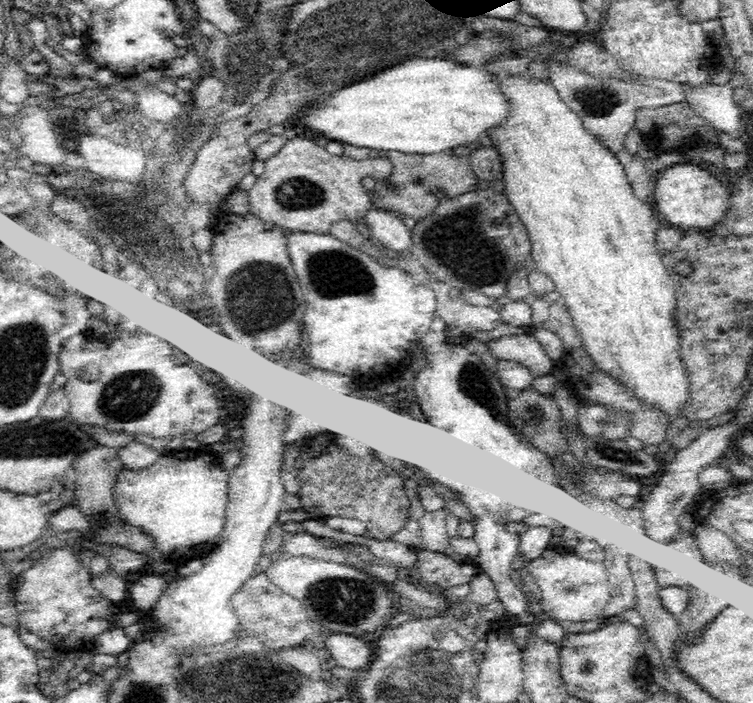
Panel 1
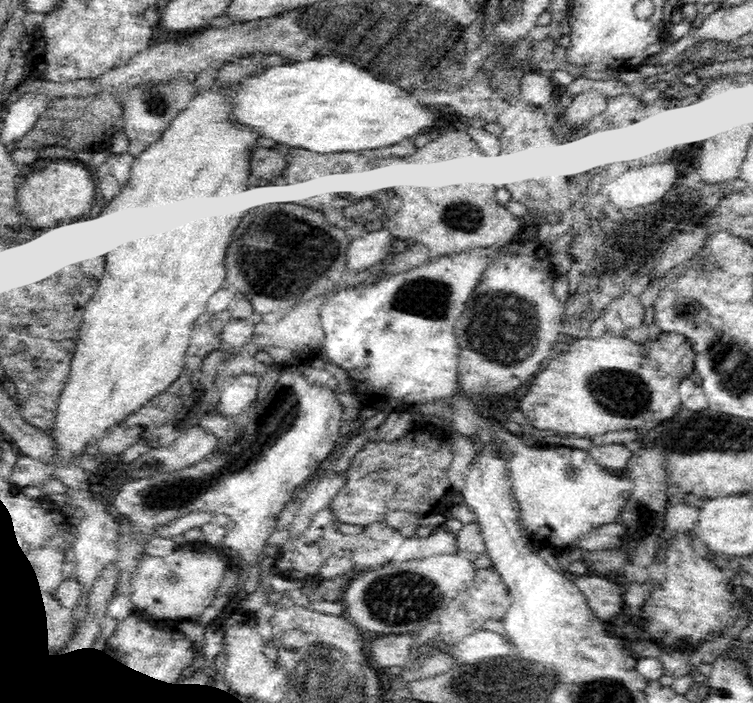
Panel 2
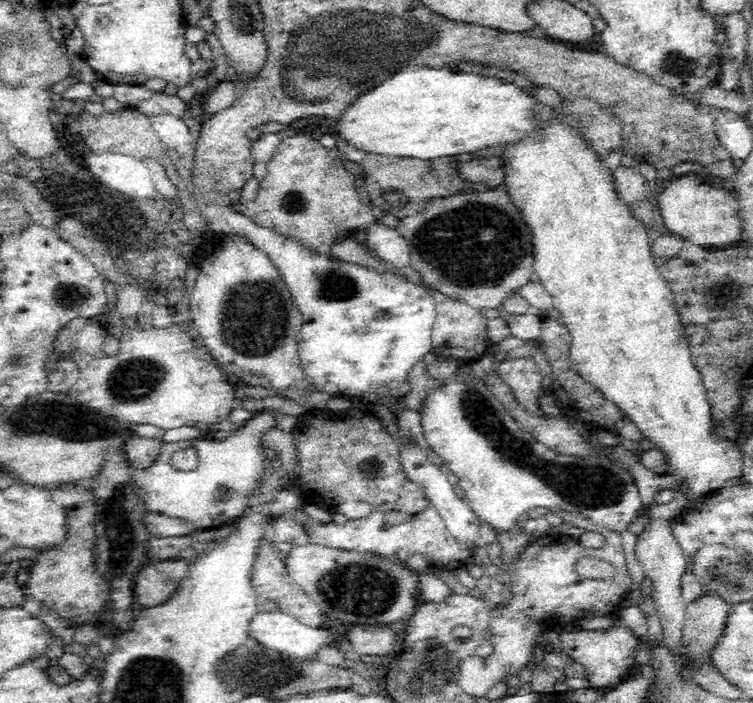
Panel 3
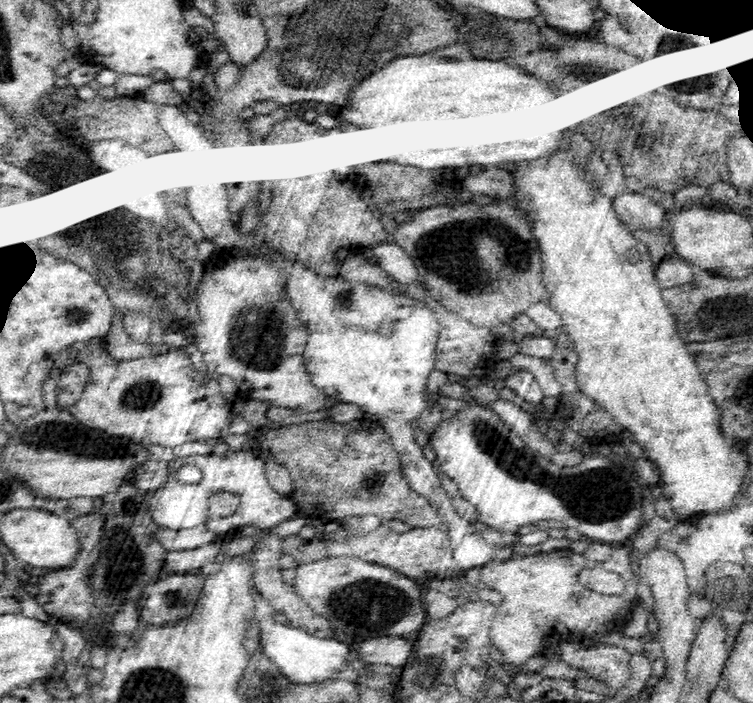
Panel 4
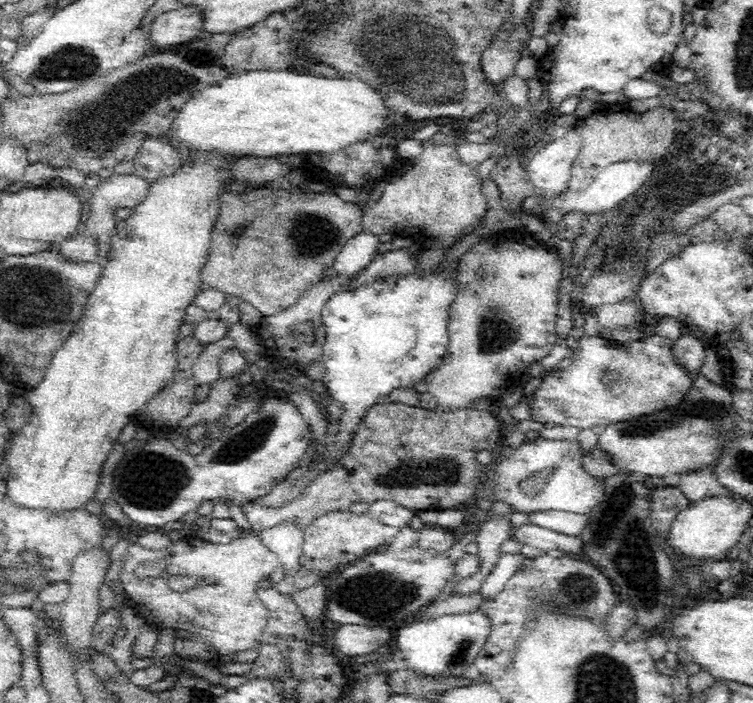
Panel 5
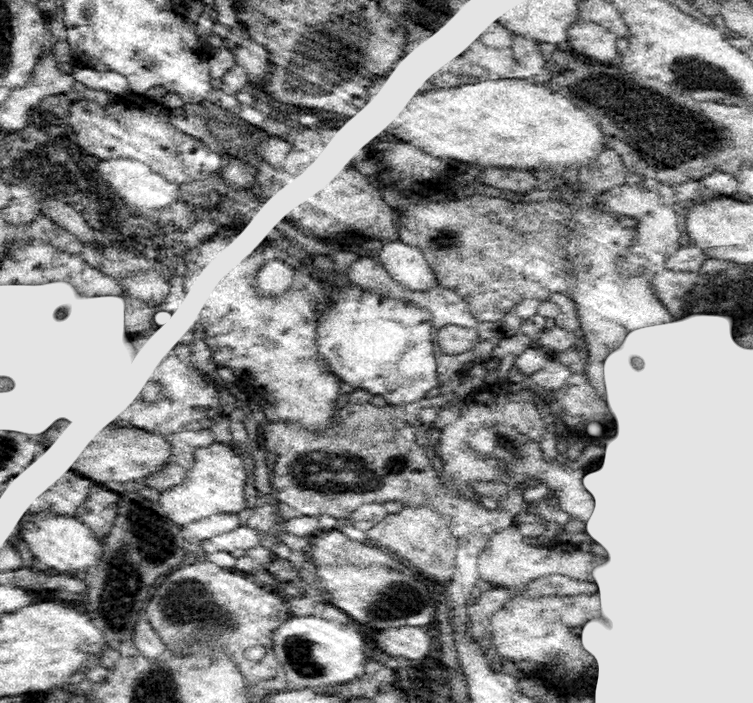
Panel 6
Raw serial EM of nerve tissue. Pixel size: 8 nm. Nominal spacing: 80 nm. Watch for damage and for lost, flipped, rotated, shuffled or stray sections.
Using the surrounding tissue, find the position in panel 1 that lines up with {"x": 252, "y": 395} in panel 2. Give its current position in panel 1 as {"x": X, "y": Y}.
{"x": 508, "y": 374}

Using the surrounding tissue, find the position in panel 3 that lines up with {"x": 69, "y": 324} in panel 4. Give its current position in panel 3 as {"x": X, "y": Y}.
{"x": 64, "y": 303}

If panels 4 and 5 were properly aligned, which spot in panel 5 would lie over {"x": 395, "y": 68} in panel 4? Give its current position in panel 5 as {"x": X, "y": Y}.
{"x": 353, "y": 82}

